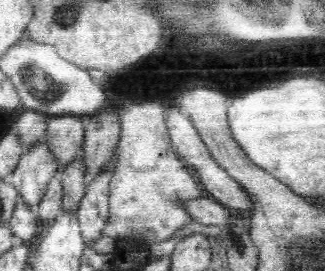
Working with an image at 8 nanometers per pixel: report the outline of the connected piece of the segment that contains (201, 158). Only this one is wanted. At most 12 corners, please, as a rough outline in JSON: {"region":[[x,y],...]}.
{"region":[[167,108],[172,146],[214,199],[251,210],[248,193],[214,161],[187,114]]}

